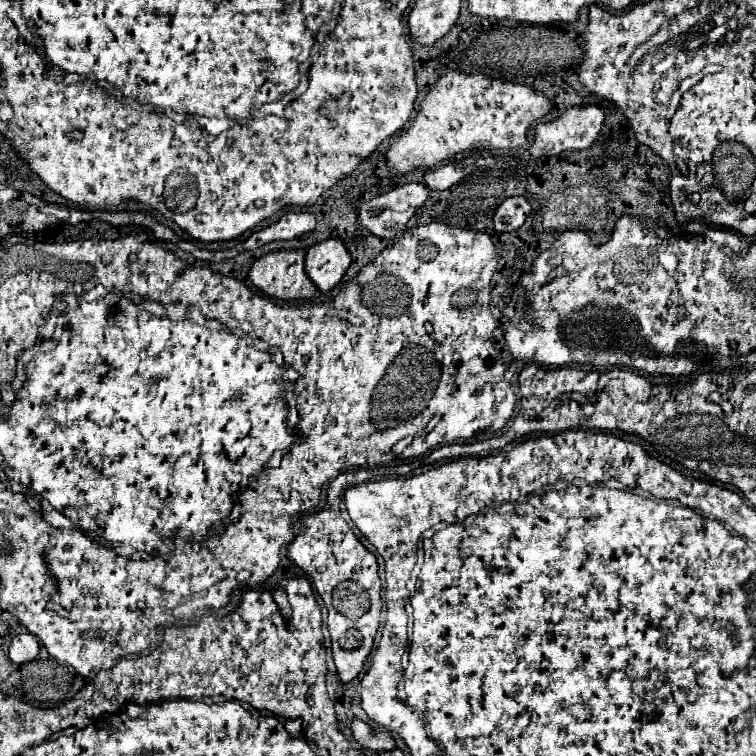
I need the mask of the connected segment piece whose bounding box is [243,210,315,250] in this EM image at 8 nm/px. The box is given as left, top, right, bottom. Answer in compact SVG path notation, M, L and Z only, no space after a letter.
M287 212L283 214L275 224L259 230L259 232L253 232L245 242L243 242L243 248L245 250L251 250L251 248L257 248L257 246L263 246L263 244L269 244L273 240L289 240L289 238L297 238L305 232L311 232L315 230L315 214L311 212Z

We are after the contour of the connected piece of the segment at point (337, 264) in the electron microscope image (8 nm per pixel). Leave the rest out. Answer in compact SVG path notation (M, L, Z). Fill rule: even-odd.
M329 238L313 244L305 256L305 272L323 294L339 284L349 264L349 250L339 238Z

